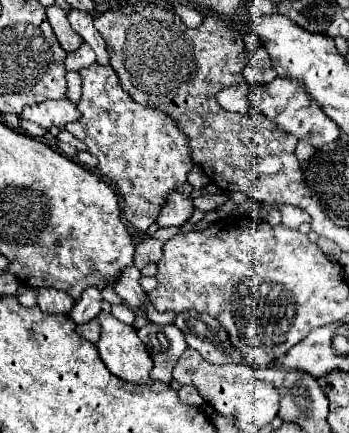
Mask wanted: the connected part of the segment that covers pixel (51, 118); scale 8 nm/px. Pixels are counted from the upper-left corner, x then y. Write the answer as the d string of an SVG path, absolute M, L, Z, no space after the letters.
M66 97L56 99L56 101L44 101L44 103L38 103L38 105L32 105L32 107L24 107L20 117L26 119L26 121L32 121L32 123L44 127L44 129L64 127L66 123L80 119L76 103L72 103Z

